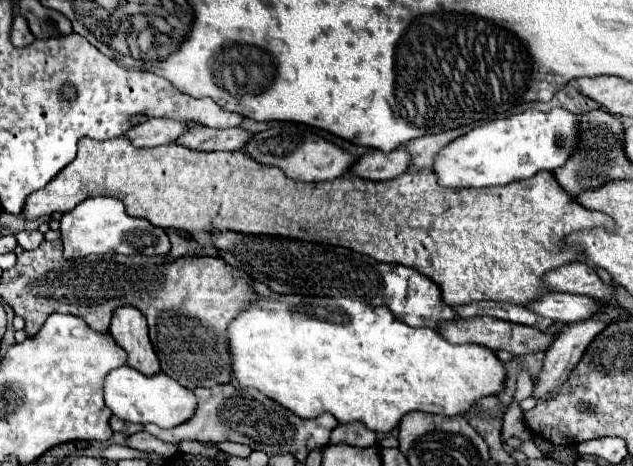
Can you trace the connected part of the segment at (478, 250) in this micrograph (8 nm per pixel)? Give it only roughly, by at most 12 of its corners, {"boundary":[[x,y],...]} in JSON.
{"boundary":[[78,143],[24,219],[110,195],[414,267],[450,307],[528,305],[614,229],[550,171],[286,179],[234,153]]}

